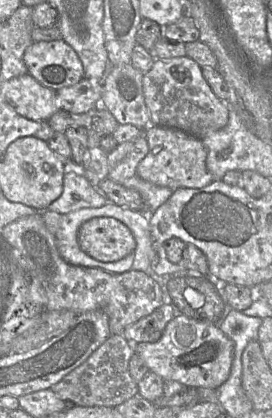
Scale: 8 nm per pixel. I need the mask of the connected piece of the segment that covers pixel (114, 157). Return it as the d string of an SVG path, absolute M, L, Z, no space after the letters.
M144 134L118 144L108 154L108 178L123 184L125 180L136 175L137 166L147 153L148 142Z

